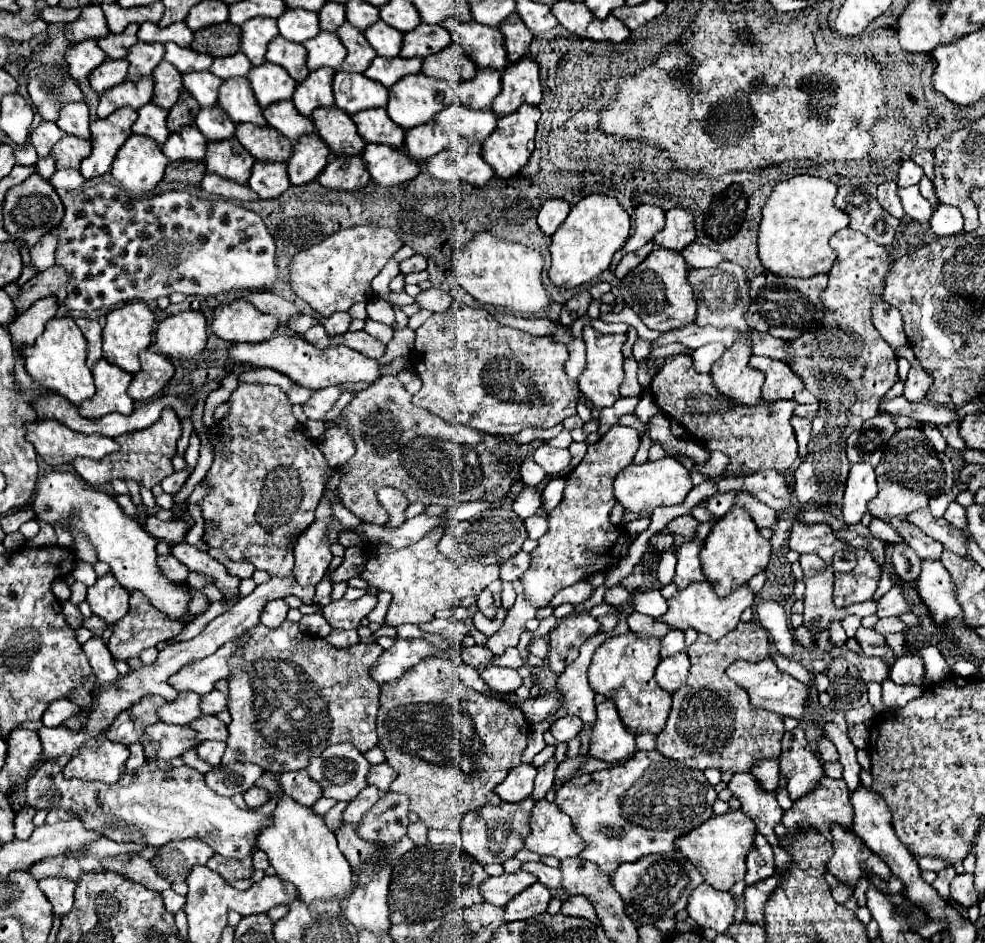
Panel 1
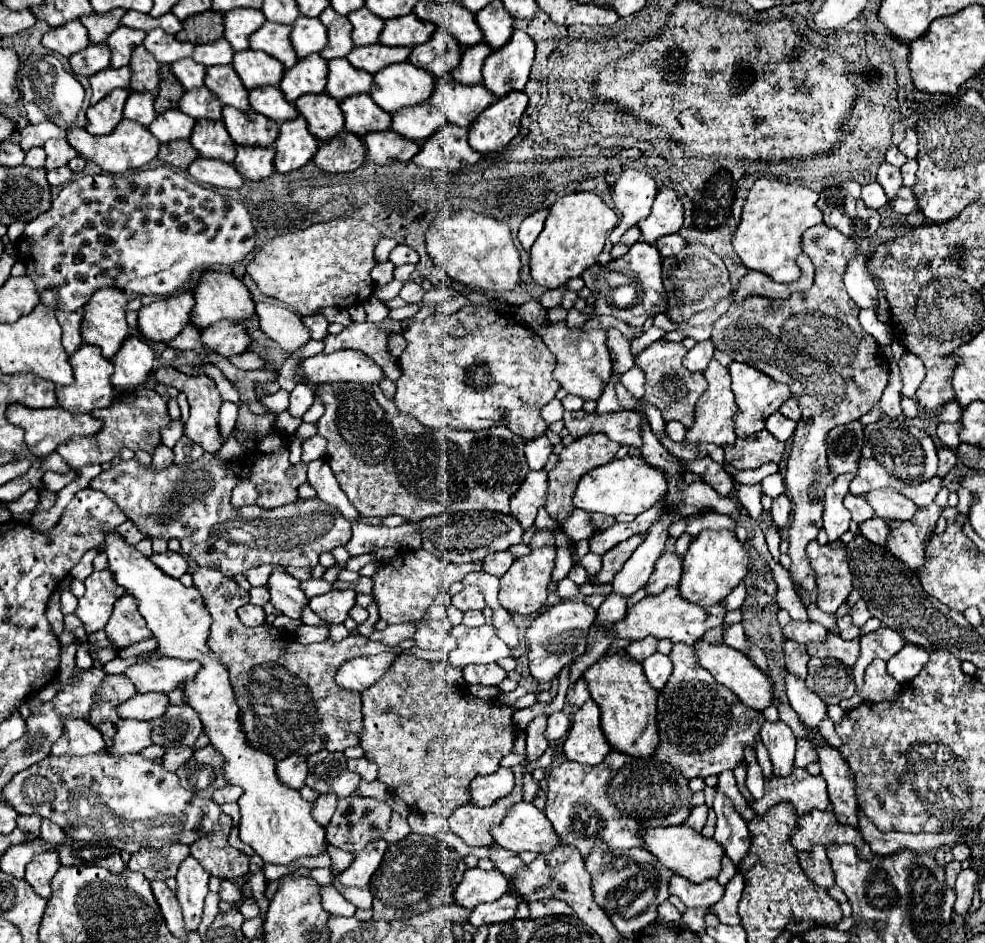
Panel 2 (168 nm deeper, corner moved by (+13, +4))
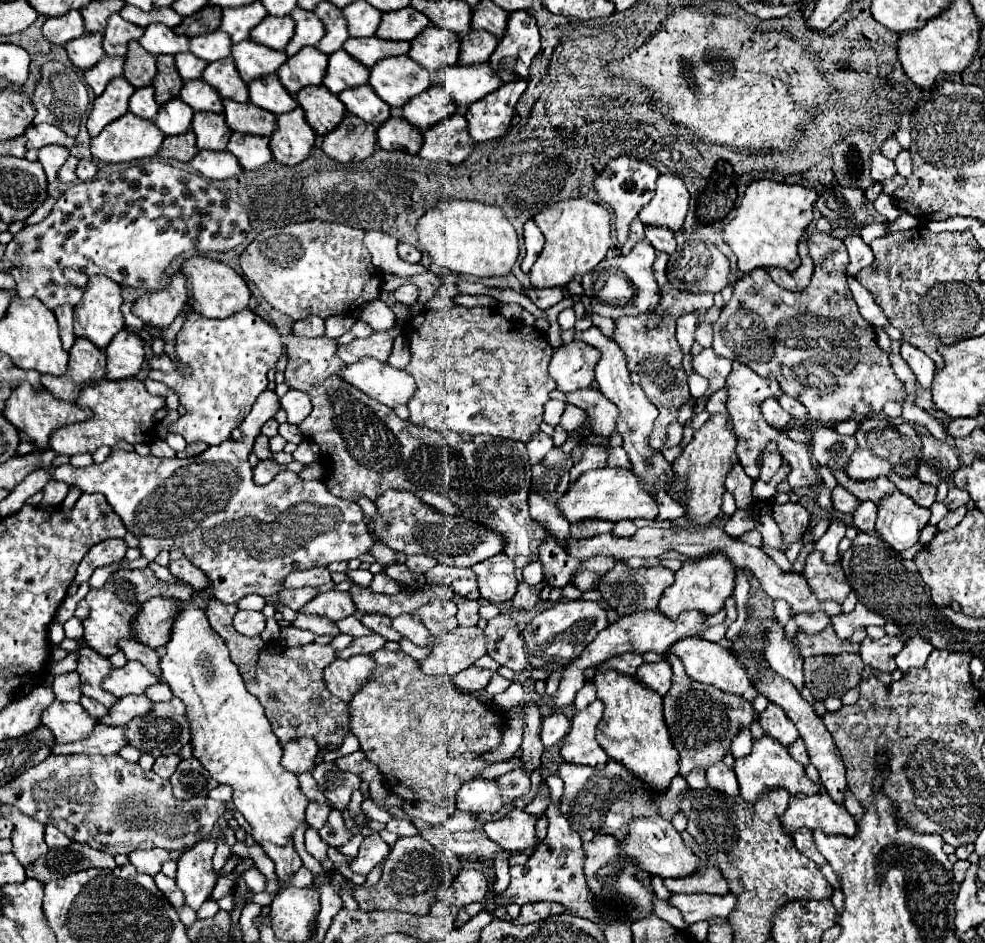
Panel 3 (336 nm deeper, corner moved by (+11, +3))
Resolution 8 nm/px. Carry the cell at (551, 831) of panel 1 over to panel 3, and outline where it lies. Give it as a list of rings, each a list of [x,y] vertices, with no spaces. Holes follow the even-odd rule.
[[[513,808],[505,818],[487,822],[483,830],[493,842],[501,844],[507,852],[515,852],[515,850],[537,848],[541,844],[541,840],[535,834],[535,824],[537,818],[533,814]]]

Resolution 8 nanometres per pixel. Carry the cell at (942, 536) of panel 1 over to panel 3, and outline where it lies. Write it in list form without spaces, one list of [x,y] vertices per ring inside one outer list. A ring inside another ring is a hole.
[[[835,470],[833,476],[837,478],[837,482],[849,490],[853,496],[857,496],[861,502],[865,500],[871,500],[875,504],[879,504],[885,496],[893,494],[895,492],[895,484],[891,484],[891,480],[887,480],[885,476],[879,476],[877,480],[871,480],[871,482],[857,482],[857,480],[851,480],[843,470]]]

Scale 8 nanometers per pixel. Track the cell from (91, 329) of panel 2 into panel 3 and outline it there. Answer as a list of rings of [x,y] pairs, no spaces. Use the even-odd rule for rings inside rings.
[[[91,276],[83,300],[75,306],[75,336],[91,340],[99,350],[105,350],[117,332],[125,328],[125,320],[121,314],[121,288],[107,276]]]

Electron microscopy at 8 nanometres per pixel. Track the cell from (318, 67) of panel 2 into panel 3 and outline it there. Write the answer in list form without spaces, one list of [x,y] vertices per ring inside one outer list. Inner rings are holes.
[[[313,46],[303,48],[299,54],[291,56],[277,72],[281,84],[287,88],[289,94],[297,94],[305,86],[319,86],[323,84],[325,68],[329,56],[319,52]]]

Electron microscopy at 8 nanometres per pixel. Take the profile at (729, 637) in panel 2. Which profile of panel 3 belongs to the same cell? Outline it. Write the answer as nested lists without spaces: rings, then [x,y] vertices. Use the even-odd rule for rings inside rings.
[[[720,624],[714,627],[710,627],[703,632],[699,632],[699,634],[697,634],[697,637],[711,642],[721,643],[721,640],[725,638],[726,631],[727,629],[722,624]]]

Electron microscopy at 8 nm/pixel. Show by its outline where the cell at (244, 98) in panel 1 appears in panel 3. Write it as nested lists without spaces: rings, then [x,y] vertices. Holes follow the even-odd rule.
[[[223,58],[217,62],[211,62],[203,70],[203,80],[213,86],[223,98],[237,100],[237,102],[247,102],[249,100],[249,90],[247,84],[241,80],[233,58]]]

